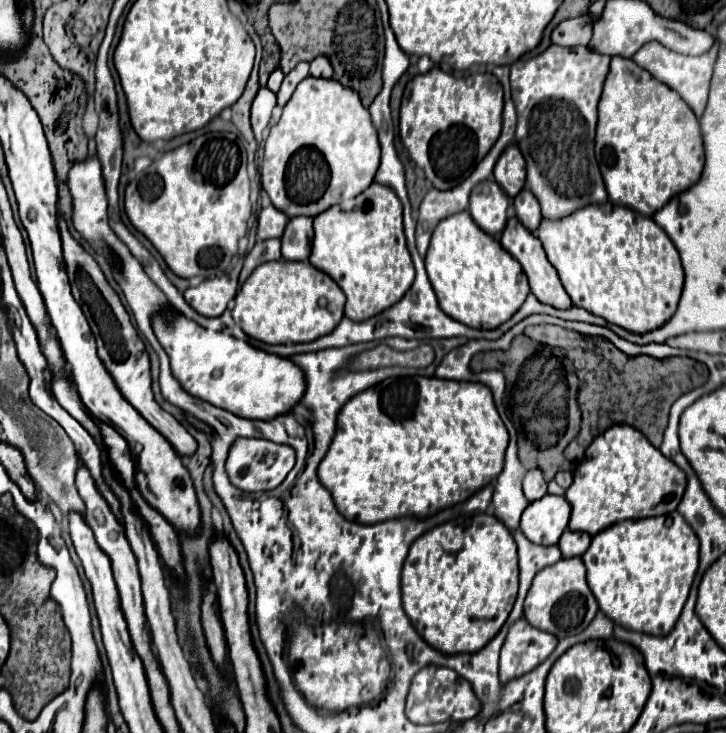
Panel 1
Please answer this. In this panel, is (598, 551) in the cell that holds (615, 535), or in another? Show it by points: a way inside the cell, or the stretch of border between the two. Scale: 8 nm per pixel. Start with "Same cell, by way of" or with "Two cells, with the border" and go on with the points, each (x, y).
Same cell, by way of (595, 544)

